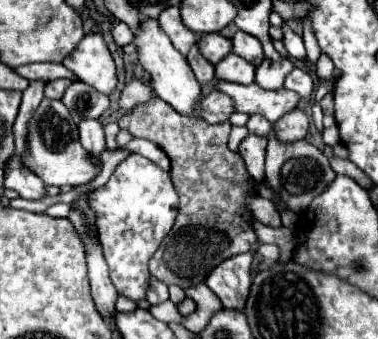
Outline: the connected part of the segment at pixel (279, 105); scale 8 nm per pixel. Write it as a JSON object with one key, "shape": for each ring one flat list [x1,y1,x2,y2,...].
{"shape":[[217,81,217,91,227,93,235,101,235,109,247,115,263,115,267,121,275,123,279,117,291,113,299,105,299,95,289,89,275,89,267,91,257,83,239,85]]}

